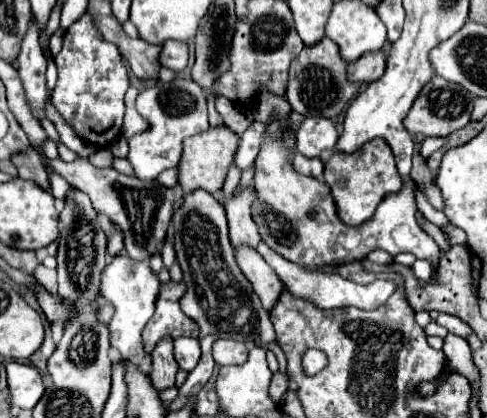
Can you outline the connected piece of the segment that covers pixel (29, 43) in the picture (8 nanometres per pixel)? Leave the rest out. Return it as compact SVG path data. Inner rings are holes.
M31 19L31 23L27 27L17 63L19 63L19 77L23 81L31 111L37 119L41 119L41 117L45 117L43 103L45 103L45 95L47 95L47 89L45 89L47 61L39 47L39 25L35 23L35 19Z

